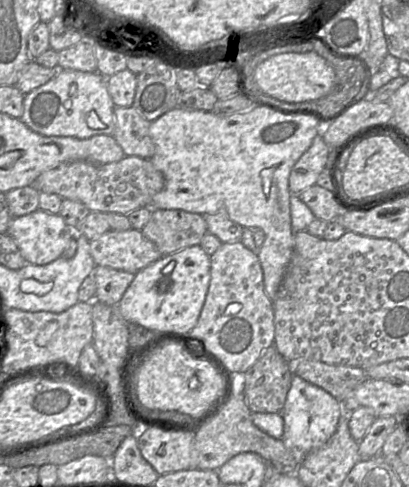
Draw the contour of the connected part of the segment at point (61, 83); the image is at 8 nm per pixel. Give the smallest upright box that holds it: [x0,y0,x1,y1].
[20,69,114,139]

